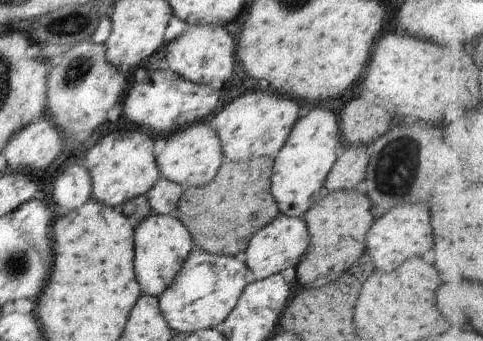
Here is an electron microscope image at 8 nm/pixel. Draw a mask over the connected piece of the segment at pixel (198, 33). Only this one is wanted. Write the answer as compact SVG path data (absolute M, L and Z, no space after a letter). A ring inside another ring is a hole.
M212 24L187 25L181 36L167 43L165 60L169 63L169 69L185 80L209 85L213 80L227 82L233 76L233 68L237 66L236 38L229 34L225 26Z

